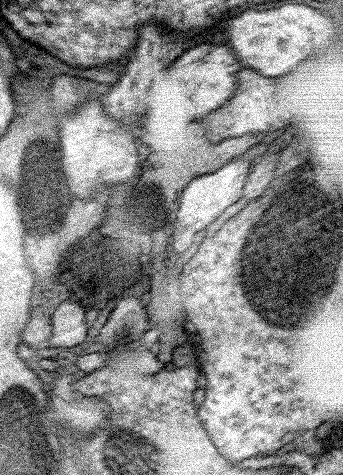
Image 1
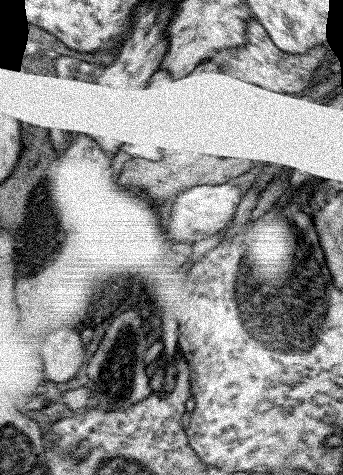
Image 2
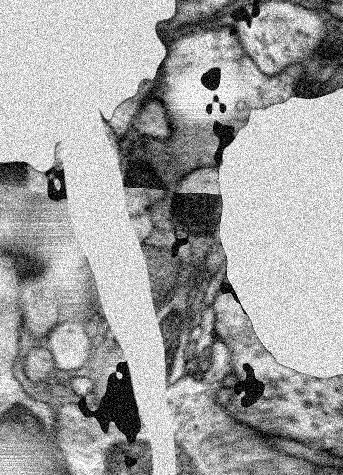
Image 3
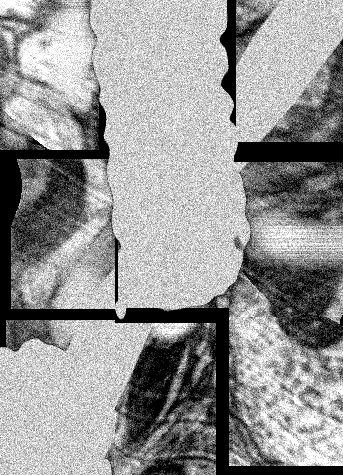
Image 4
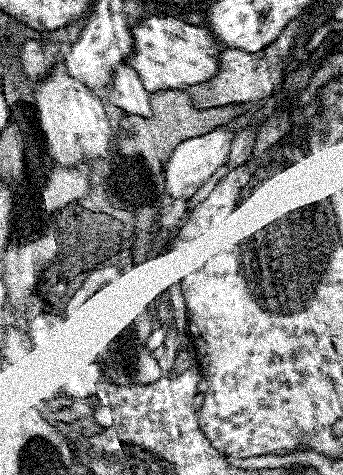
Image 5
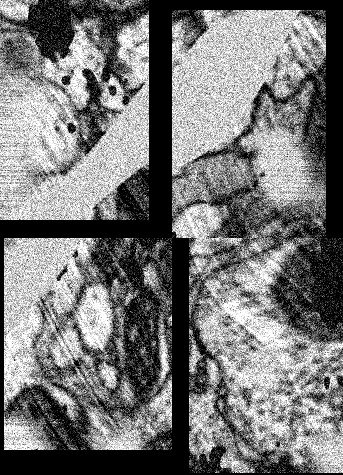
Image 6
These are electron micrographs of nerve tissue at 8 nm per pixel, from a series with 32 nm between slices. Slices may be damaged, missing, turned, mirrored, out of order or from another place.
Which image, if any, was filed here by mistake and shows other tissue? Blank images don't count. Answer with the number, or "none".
none

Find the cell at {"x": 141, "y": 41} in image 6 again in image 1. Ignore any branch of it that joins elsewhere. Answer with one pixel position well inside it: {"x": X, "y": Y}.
{"x": 202, "y": 77}

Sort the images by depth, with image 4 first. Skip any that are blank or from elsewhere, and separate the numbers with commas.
4, 6, 3, 2, 5, 1

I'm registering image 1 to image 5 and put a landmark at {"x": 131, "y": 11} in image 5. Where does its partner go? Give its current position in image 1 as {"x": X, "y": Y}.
{"x": 168, "y": 54}

